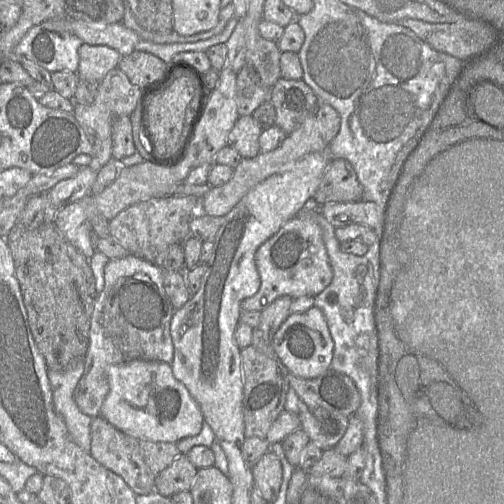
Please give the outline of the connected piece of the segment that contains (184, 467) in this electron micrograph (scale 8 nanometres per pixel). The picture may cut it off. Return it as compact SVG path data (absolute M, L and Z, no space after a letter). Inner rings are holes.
M179 455L156 476L155 490L164 497L189 491L195 480L196 469L186 455Z

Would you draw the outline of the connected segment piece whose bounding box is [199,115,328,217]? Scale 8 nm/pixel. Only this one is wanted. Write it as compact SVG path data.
M315 115L308 116L302 124L292 133L287 134L282 143L274 150L260 152L254 158L242 158L234 168L231 179L222 186L211 187L199 199L200 212L209 216L226 215L253 187L272 175L278 174L307 154L328 150L328 145L321 136Z

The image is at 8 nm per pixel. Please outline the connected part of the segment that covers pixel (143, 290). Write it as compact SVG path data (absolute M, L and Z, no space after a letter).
M129 254L109 260L104 268L104 281L90 318L84 371L74 391L78 408L91 418L101 416L101 406L109 392L108 366L137 359L171 364L174 357L170 323L176 309L164 289L164 270Z

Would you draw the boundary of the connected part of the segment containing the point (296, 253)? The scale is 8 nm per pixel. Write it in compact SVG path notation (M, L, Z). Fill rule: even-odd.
M298 214L264 242L255 253L255 265L260 276L260 287L252 297L241 302L242 311L266 309L281 296L292 299L319 295L332 280L332 267L324 244L322 231L313 216Z

